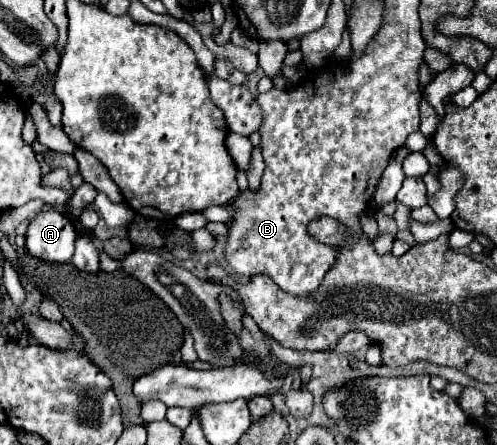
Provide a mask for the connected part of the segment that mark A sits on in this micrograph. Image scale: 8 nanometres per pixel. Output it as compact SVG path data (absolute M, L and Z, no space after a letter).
M49 209L35 215L35 219L29 223L25 249L37 259L65 263L73 257L75 239L77 233L69 219L63 213Z

